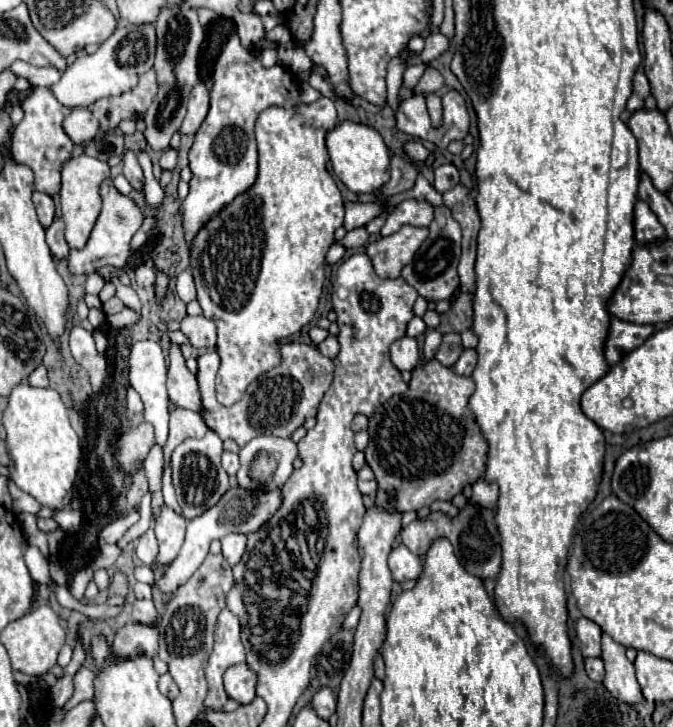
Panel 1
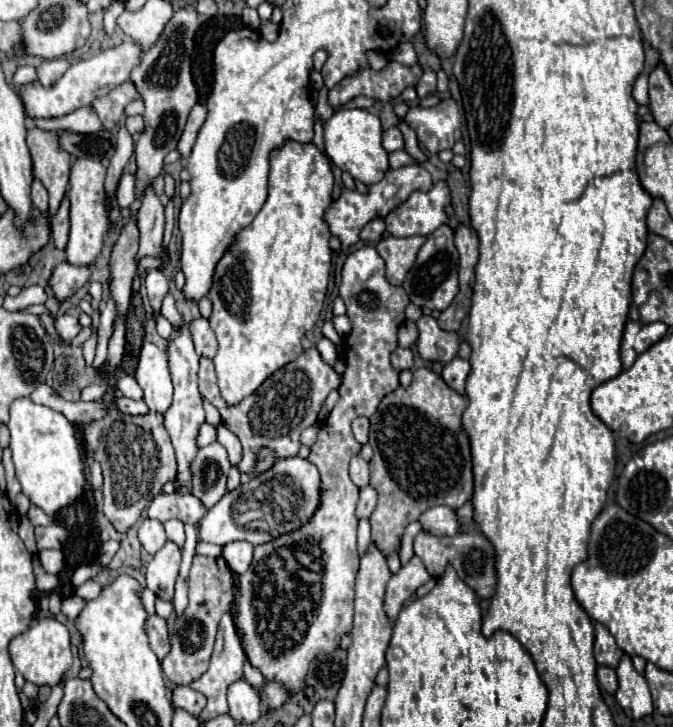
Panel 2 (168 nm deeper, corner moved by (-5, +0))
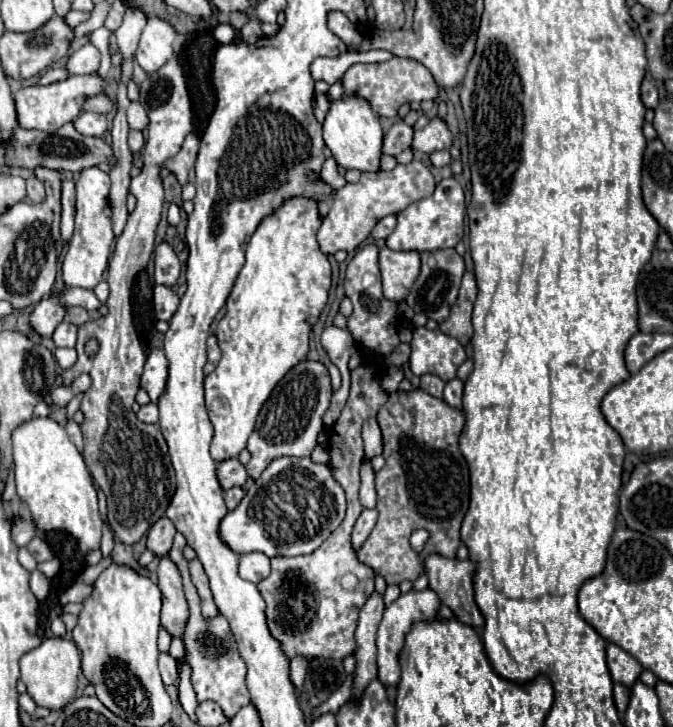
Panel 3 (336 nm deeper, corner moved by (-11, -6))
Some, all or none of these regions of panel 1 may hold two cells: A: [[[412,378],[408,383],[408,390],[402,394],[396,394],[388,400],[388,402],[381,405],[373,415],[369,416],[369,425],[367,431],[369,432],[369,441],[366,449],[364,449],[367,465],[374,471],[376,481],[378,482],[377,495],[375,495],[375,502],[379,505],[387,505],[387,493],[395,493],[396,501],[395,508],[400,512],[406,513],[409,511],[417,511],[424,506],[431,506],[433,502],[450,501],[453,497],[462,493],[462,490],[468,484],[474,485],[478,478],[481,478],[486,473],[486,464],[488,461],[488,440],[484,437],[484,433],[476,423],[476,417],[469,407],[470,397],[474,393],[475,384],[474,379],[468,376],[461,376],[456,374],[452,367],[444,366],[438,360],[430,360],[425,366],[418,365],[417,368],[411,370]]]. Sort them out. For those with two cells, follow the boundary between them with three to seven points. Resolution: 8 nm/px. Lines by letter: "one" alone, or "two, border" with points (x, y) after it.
A: one

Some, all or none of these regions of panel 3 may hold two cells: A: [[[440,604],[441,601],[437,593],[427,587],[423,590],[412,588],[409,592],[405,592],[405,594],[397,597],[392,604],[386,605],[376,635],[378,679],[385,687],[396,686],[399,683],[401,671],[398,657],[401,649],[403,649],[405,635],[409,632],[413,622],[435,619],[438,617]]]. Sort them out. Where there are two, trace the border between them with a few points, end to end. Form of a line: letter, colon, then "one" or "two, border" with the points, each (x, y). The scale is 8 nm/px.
A: one

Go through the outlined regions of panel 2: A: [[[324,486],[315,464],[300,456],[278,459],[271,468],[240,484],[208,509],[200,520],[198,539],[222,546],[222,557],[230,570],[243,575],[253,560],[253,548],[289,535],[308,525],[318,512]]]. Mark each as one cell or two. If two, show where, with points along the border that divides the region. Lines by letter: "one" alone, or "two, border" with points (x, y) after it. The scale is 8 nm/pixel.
A: two, border (222, 546), (236, 540), (249, 541), (254, 546)

